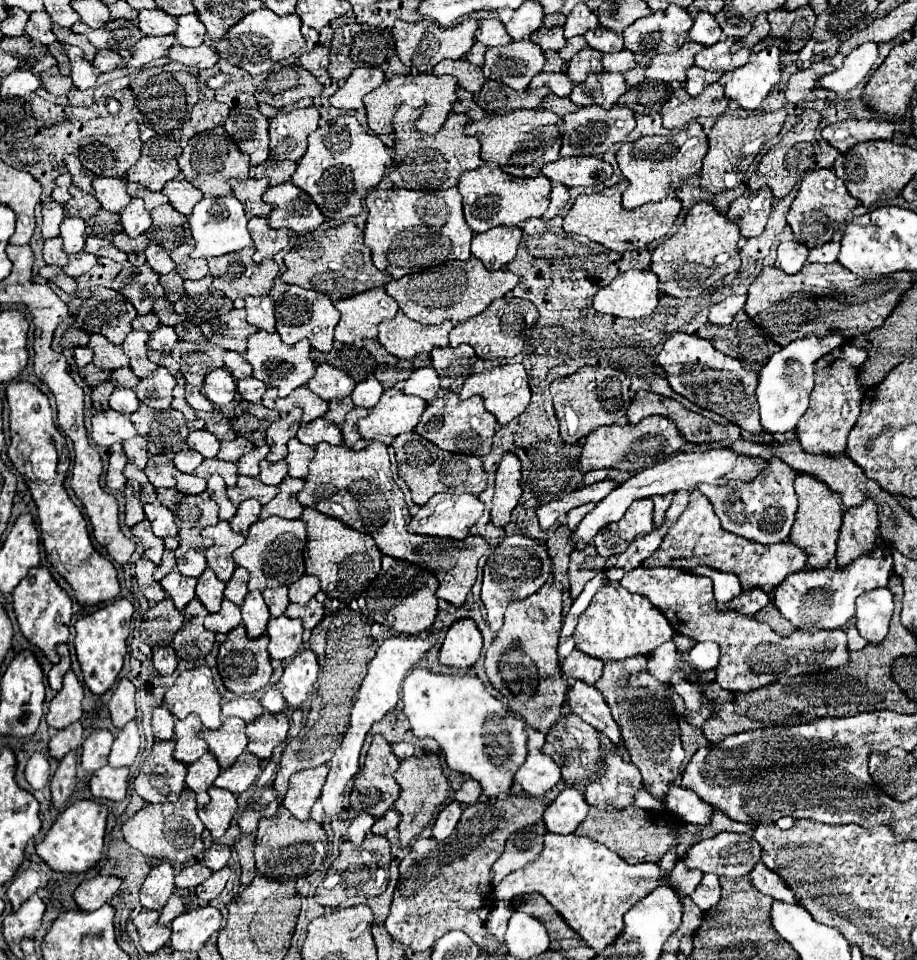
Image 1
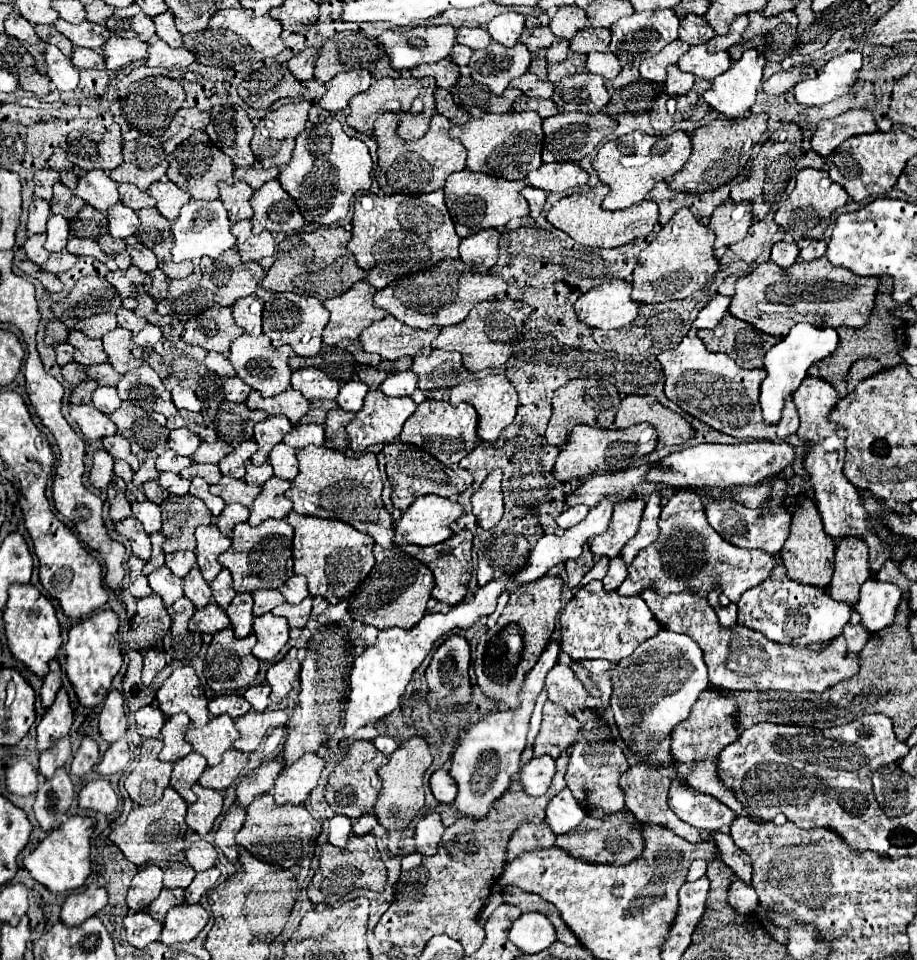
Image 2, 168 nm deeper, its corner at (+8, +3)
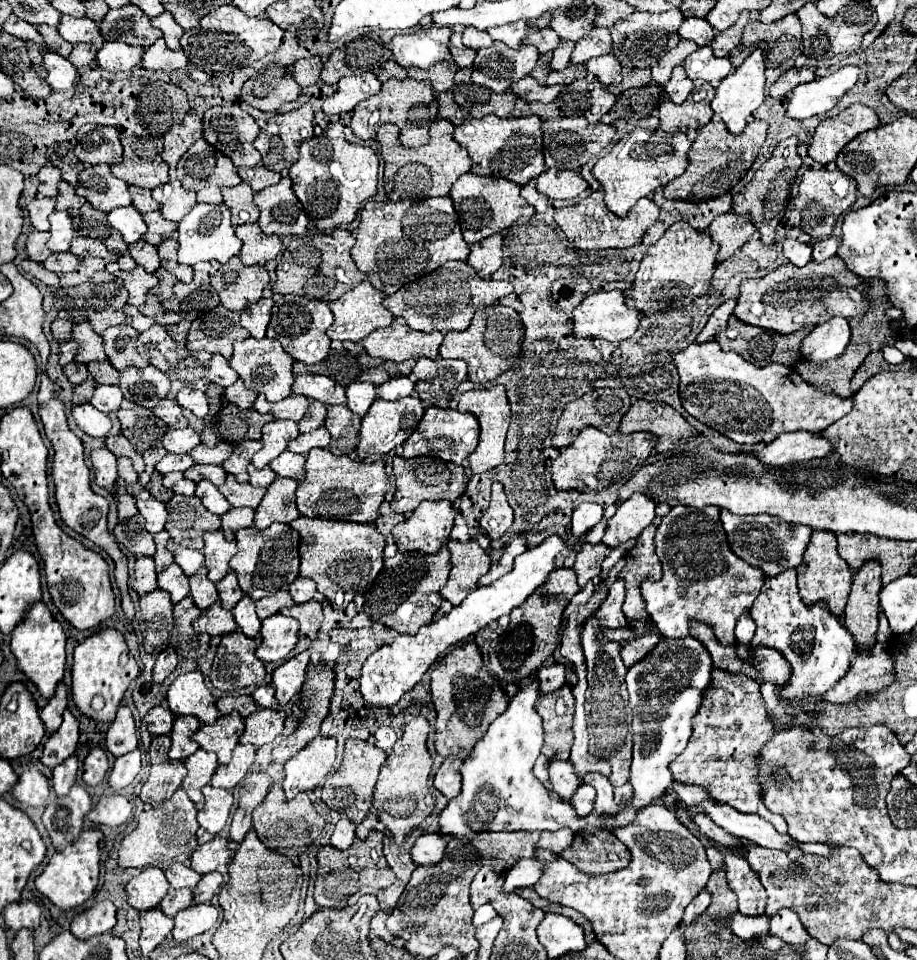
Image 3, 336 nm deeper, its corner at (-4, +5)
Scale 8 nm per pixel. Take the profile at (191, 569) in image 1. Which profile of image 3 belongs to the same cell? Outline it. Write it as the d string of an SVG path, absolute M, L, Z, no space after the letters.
M178 547L174 551L174 561L182 567L184 575L190 577L190 575L198 573L198 569L204 565L204 555L202 555L202 551L192 551L192 549L186 549L186 547Z

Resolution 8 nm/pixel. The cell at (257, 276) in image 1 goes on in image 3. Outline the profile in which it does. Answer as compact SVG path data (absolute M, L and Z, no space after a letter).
M232 257L228 263L212 261L210 283L220 295L220 301L230 311L242 311L252 301L262 297L262 291L270 283L268 271L262 265L244 265L240 257Z

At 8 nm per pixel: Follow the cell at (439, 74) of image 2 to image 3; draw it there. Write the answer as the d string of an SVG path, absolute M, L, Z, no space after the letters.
M440 61L432 65L432 69L408 69L408 75L416 81L432 81L436 93L450 91L454 85L454 75L458 73L458 65L454 61Z

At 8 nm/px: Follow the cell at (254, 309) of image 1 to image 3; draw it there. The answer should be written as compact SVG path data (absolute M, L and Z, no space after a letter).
M260 299L258 303L248 305L240 311L240 325L248 329L248 333L256 339L262 339L266 335L266 327L270 321L270 309L274 301L272 299Z

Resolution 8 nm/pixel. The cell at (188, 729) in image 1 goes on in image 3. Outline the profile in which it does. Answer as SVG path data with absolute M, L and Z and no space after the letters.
M178 715L174 719L174 729L170 733L172 737L172 747L170 747L170 759L176 761L184 761L186 757L190 757L192 753L196 753L200 749L200 745L194 741L194 733L198 731L200 721L198 717L192 715Z

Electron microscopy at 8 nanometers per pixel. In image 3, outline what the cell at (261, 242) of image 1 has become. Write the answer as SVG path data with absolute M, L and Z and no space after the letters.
M246 223L236 227L236 235L242 239L240 259L244 265L264 265L280 253L282 241L278 235L264 235L258 223Z

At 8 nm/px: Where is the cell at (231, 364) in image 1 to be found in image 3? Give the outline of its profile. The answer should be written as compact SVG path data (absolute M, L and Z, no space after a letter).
M212 355L210 359L210 367L208 367L208 379L212 383L218 383L222 387L228 387L232 383L238 381L238 375L234 373L234 369L230 367L228 359L222 355Z

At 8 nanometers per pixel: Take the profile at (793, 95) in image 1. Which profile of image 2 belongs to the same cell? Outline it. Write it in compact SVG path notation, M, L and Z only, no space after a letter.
M790 69L790 71L780 71L776 75L772 75L768 81L764 81L762 89L768 95L782 95L786 91L790 91L796 83L800 83L804 79L804 73L800 69Z

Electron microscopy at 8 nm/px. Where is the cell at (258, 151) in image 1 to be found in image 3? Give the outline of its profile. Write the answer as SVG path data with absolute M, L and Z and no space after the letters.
M238 105L232 107L212 107L204 113L204 139L220 149L226 157L234 161L236 167L256 167L260 163L260 153L254 147L254 139L260 133L260 127L256 125L254 117L242 111Z

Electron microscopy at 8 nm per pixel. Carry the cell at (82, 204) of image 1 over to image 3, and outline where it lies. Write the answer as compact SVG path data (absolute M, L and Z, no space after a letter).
M66 181L58 183L58 197L56 197L58 211L66 211L66 213L70 213L70 217L76 217L84 203L86 203L86 199L76 195L76 191L70 183L66 183Z

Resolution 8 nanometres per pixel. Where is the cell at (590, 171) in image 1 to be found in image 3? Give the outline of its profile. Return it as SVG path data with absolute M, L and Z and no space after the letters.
M546 169L538 175L536 189L550 199L574 199L588 189L588 183L580 173L572 169Z

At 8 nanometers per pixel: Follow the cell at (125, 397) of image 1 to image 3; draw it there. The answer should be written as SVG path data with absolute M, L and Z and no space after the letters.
M98 385L90 403L104 411L104 413L110 413L110 411L118 411L120 409L120 403L122 403L122 391L118 385Z

